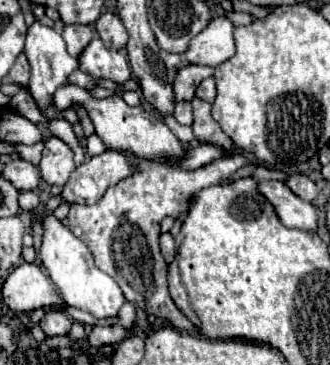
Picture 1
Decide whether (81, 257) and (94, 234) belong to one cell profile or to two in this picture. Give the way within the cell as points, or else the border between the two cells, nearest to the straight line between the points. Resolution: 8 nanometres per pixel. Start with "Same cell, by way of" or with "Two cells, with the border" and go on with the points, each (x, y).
Two cells, with the border (67, 227), (79, 240), (82, 240), (90, 248), (97, 268), (112, 276), (115, 282), (119, 284), (126, 301)

